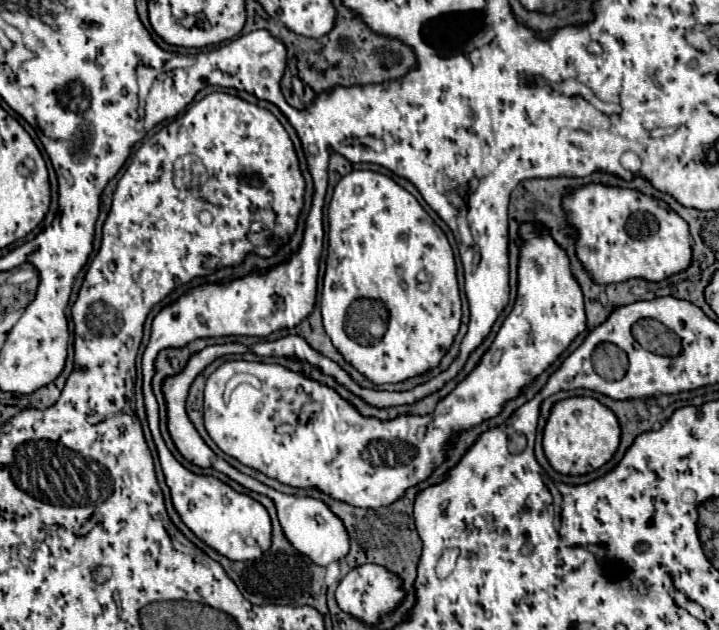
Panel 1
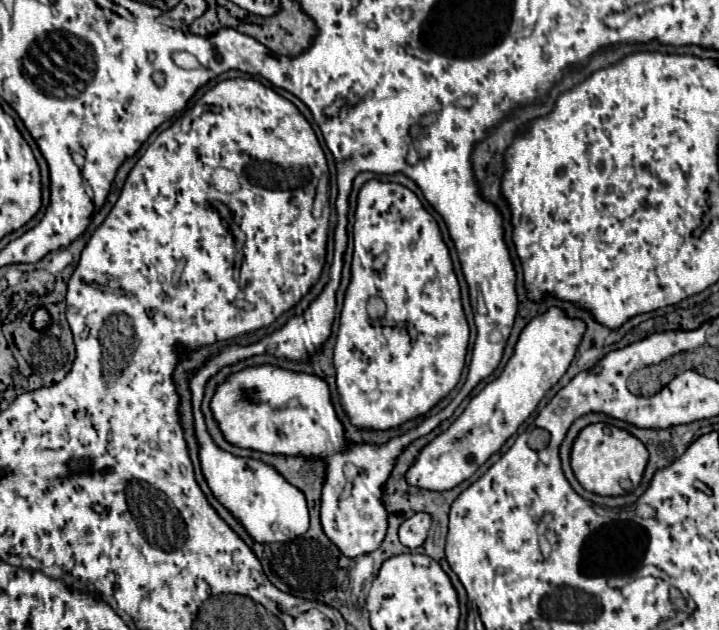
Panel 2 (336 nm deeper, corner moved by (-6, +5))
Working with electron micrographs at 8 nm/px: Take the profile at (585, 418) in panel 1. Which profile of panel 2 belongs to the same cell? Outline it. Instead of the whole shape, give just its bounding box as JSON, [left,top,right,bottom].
[570,423,648,497]

